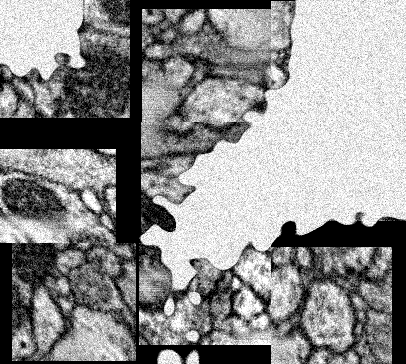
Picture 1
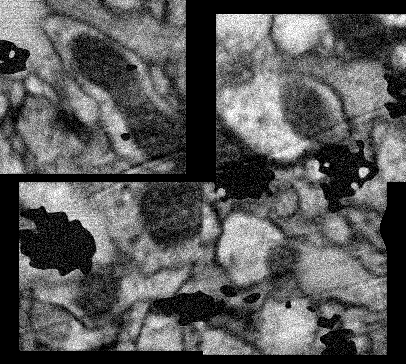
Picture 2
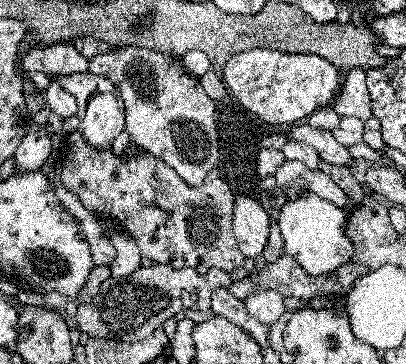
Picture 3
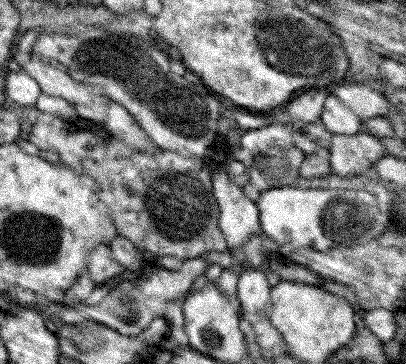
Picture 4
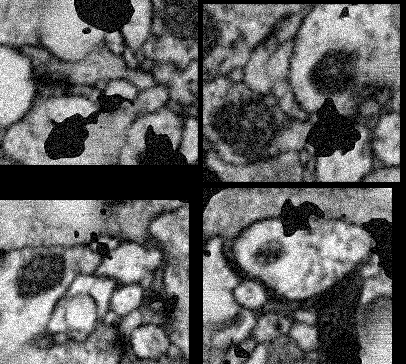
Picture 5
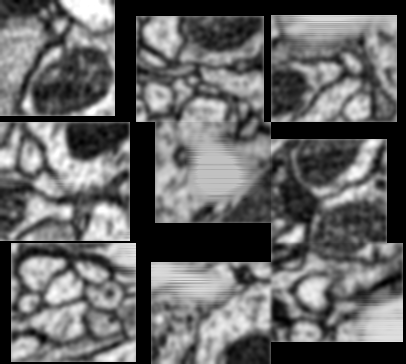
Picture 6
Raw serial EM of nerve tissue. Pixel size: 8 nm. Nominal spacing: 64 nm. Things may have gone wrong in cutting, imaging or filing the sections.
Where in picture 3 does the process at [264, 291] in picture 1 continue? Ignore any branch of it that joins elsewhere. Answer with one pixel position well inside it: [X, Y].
[60, 61]

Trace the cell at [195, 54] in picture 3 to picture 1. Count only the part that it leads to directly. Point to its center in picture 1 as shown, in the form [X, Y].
[89, 199]

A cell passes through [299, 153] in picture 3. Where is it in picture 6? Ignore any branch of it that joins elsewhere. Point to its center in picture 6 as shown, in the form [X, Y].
[106, 298]

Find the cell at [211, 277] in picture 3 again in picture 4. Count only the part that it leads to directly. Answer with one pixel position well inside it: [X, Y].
[128, 310]

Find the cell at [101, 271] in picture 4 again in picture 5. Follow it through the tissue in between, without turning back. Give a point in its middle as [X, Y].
[278, 67]

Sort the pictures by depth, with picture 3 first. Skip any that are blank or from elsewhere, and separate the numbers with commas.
3, 5, 1, 2, 6, 4

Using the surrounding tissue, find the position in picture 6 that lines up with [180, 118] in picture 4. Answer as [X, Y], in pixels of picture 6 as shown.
[331, 159]

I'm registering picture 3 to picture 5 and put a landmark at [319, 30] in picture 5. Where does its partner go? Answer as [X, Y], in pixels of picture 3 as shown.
[63, 228]

